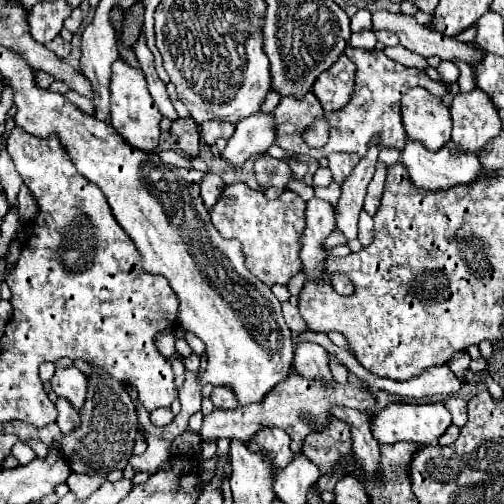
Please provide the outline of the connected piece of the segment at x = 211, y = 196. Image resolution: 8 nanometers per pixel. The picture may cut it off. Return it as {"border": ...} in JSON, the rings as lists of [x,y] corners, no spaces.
{"border":[[[207,171],[207,173],[203,175],[203,181],[201,181],[201,197],[203,197],[203,203],[205,203],[207,207],[213,207],[213,205],[217,203],[217,199],[219,199],[223,187],[225,187],[223,179],[221,179],[219,175]]]}

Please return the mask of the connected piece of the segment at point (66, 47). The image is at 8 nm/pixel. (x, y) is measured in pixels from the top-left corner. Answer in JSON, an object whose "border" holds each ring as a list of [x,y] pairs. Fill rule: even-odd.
{"border":[[[55,37],[53,41],[47,43],[47,49],[53,51],[57,57],[67,57],[71,52],[71,44],[67,43],[63,37]]]}

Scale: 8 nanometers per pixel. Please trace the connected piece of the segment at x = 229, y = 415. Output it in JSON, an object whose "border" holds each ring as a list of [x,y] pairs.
{"border":[[[291,375],[287,381],[275,385],[271,393],[263,399],[261,405],[245,405],[235,409],[213,409],[213,413],[205,415],[203,427],[199,431],[201,439],[241,439],[249,441],[261,427],[279,427],[291,437],[291,451],[299,451],[303,439],[309,431],[321,429],[329,415],[331,405],[347,405],[353,409],[371,409],[375,405],[375,397],[369,391],[363,391],[357,383],[347,385],[323,385],[317,381],[307,381],[301,375]]]}

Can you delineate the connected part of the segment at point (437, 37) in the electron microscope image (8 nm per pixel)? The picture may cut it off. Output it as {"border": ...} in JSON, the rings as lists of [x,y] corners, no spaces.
{"border":[[[379,11],[373,15],[375,29],[389,29],[399,35],[403,47],[423,57],[439,57],[439,59],[461,59],[469,65],[477,65],[483,61],[483,53],[473,43],[461,43],[455,37],[443,37],[443,33],[431,31],[427,25],[415,23],[411,15]]]}

